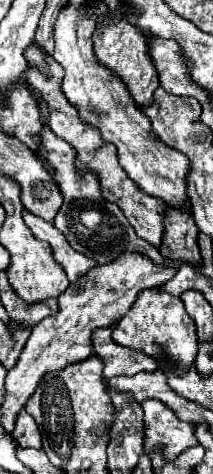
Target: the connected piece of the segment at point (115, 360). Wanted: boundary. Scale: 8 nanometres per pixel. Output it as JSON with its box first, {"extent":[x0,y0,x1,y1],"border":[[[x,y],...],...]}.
{"extent":[93,327,159,379],"border":[[[103,327],[93,331],[93,349],[95,355],[99,355],[105,363],[103,375],[105,379],[117,377],[117,375],[135,375],[139,371],[155,371],[159,365],[149,355],[143,355],[143,351],[131,351],[127,347],[119,347],[111,339],[113,327]]]}

